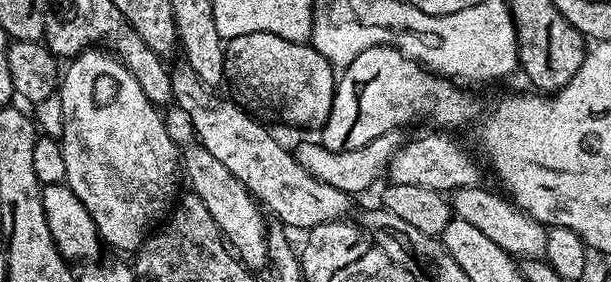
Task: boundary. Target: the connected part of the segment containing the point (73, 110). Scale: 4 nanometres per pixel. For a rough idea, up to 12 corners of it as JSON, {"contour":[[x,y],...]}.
{"contour":[[88,49],[57,88],[65,182],[135,253],[181,151],[137,77]]}

